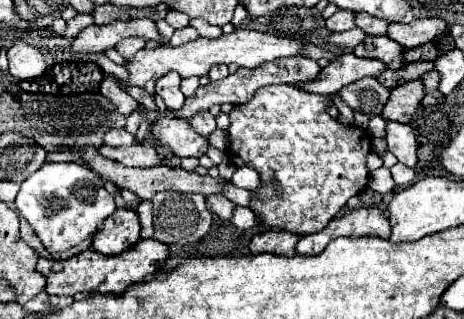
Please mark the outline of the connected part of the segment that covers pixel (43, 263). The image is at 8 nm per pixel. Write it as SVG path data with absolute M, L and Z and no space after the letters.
M144 239L132 253L120 255L100 255L94 249L82 251L66 261L56 259L40 259L38 271L46 277L46 293L48 295L76 295L76 293L112 293L122 295L130 285L144 281L148 275L154 275L160 265L164 265L170 257L168 245L156 239Z

